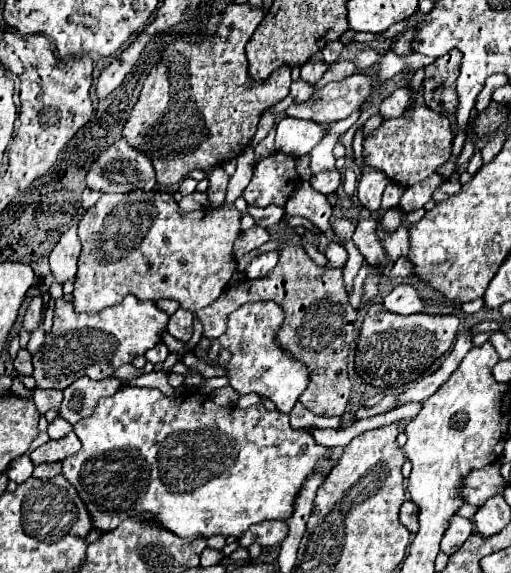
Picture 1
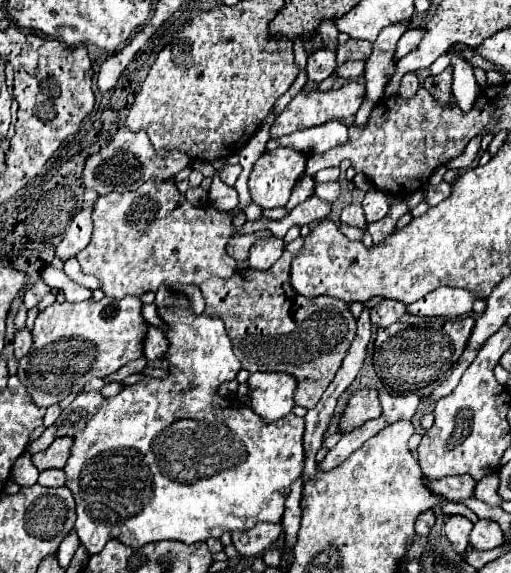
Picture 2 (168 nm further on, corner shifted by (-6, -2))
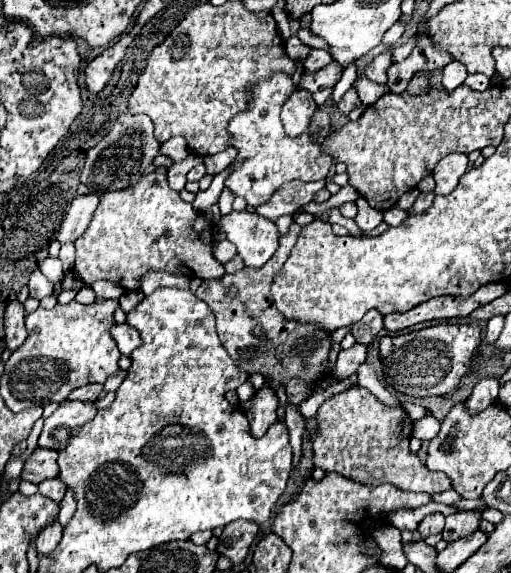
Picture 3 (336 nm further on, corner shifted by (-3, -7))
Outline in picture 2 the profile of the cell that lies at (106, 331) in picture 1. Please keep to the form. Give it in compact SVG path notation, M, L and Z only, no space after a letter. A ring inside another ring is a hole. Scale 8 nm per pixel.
M103 297L101 301L87 299L81 303L53 303L51 307L39 311L35 325L31 329L33 345L25 357L19 359L17 377L21 385L27 389L31 401L37 407L49 407L53 403L63 401L71 393L79 393L83 385L93 377L107 377L115 371L119 371L125 363L135 361L143 355L143 339L147 335L147 323L141 315L141 301L139 297Z

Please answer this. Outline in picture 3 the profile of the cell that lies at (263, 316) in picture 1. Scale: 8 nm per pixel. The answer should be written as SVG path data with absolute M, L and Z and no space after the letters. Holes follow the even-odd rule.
M264 384L260 390L256 390L252 398L252 406L246 412L246 418L250 420L252 436L262 436L268 430L268 426L274 420L278 420L276 408L278 408L278 396L270 384Z

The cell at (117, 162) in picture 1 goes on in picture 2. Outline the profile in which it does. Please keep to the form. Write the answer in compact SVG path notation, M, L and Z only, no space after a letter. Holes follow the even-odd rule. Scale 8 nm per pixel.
M121 127L113 135L109 145L101 147L99 153L91 155L85 161L83 183L85 187L95 189L99 195L107 195L111 191L119 191L119 193L135 191L149 179L173 179L173 175L185 169L187 163L189 163L189 157L181 151L171 151L171 159L165 159L163 155L159 155L153 149L145 131L129 131L129 127Z

